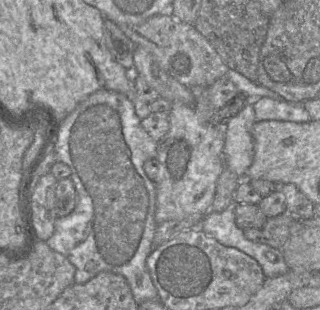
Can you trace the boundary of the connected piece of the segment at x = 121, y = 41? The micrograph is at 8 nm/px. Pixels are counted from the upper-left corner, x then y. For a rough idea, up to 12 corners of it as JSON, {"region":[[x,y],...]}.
{"region":[[104,19],[106,47],[134,82],[136,45]]}

